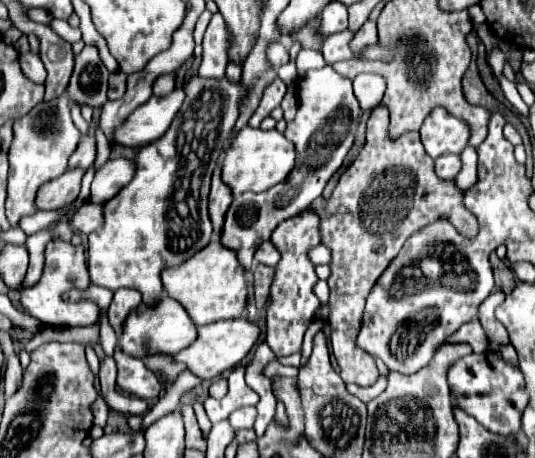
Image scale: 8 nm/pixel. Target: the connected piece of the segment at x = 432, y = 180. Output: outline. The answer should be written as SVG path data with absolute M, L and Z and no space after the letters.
M378 104L372 108L366 124L366 144L358 158L342 172L330 200L318 198L312 208L320 216L322 244L332 250L330 286L330 340L332 352L346 384L372 386L378 378L376 362L364 350L358 350L356 336L362 328L362 310L366 298L378 278L386 272L392 258L398 256L406 238L422 230L430 222L446 218L458 232L466 232L470 222L470 238L478 234L478 220L462 206L462 190L454 180L442 180L434 172L434 160L424 152L418 132L406 132L396 140L388 138L388 108Z

